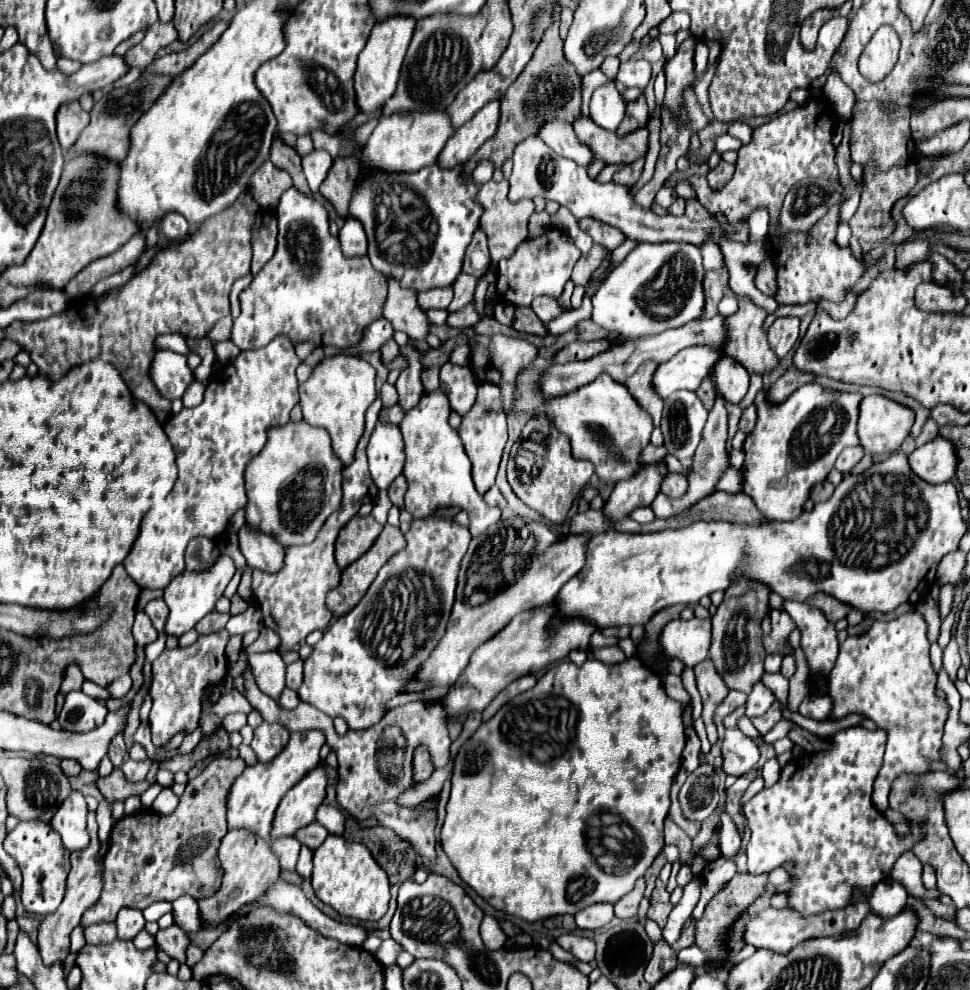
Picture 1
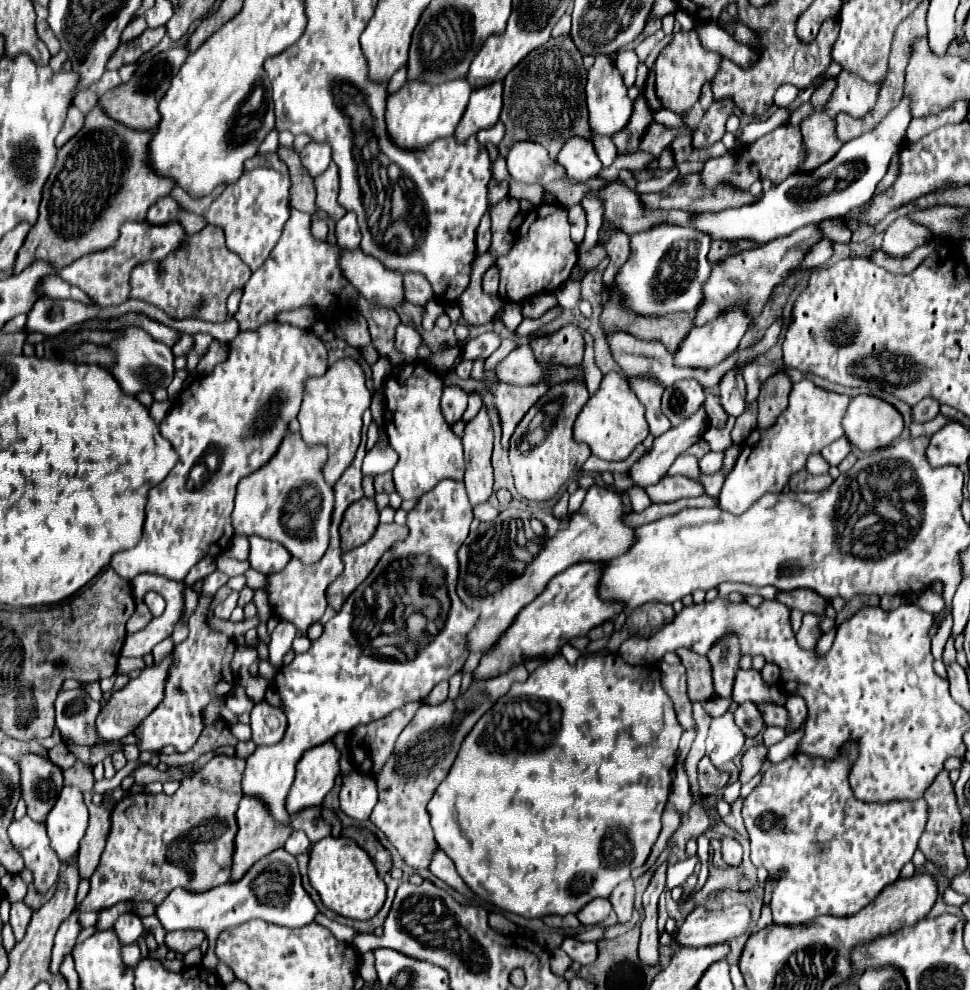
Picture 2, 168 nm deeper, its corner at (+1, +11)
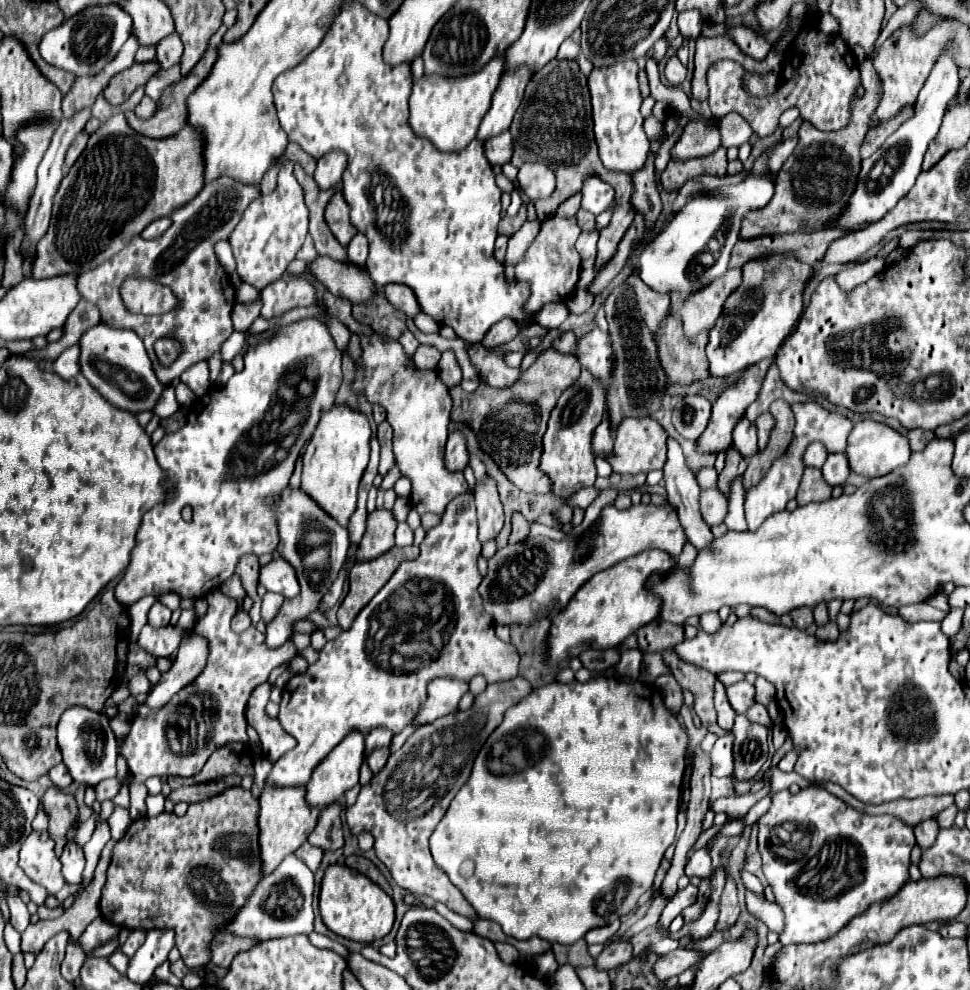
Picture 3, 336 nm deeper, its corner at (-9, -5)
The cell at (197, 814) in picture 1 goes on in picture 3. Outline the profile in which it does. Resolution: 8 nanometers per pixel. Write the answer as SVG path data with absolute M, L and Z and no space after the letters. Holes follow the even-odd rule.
M231 788L231 790L225 790L221 796L215 796L215 798L209 798L209 800L203 800L201 804L191 804L187 814L185 816L175 816L175 814L167 814L167 812L161 812L159 816L151 817L145 816L145 818L139 818L135 820L127 834L113 846L113 854L111 854L111 862L109 862L109 868L107 868L107 882L103 886L103 896L101 896L101 914L105 920L109 920L111 924L119 926L119 928L127 928L127 930L151 930L151 928L169 928L175 932L177 936L177 948L181 952L181 958L183 962L187 964L189 969L203 968L207 974L207 964L211 960L211 950L209 950L209 944L213 942L213 938L235 918L235 914L245 906L245 902L249 900L251 892L255 890L257 882L263 878L263 862L261 862L261 850L259 850L259 826L257 826L257 816L259 816L259 802L253 800L251 792L243 790L243 788Z

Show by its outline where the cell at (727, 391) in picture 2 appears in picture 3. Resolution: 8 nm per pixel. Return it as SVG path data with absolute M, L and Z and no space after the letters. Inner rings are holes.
M741 418L741 422L733 430L733 448L737 448L737 452L743 458L751 458L759 452L759 448L757 448L757 430L745 418Z

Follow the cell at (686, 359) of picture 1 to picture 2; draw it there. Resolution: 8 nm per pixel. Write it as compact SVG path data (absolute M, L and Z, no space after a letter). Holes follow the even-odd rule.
M735 308L735 310L729 310L725 312L721 318L717 318L715 322L711 324L705 324L705 326L691 326L689 334L685 336L685 340L679 344L679 348L675 350L673 354L673 360L675 360L675 366L679 368L713 368L717 364L721 364L727 356L731 356L737 346L739 346L739 340L743 338L743 334L747 332L747 328L753 324L751 316L747 316L747 312Z

